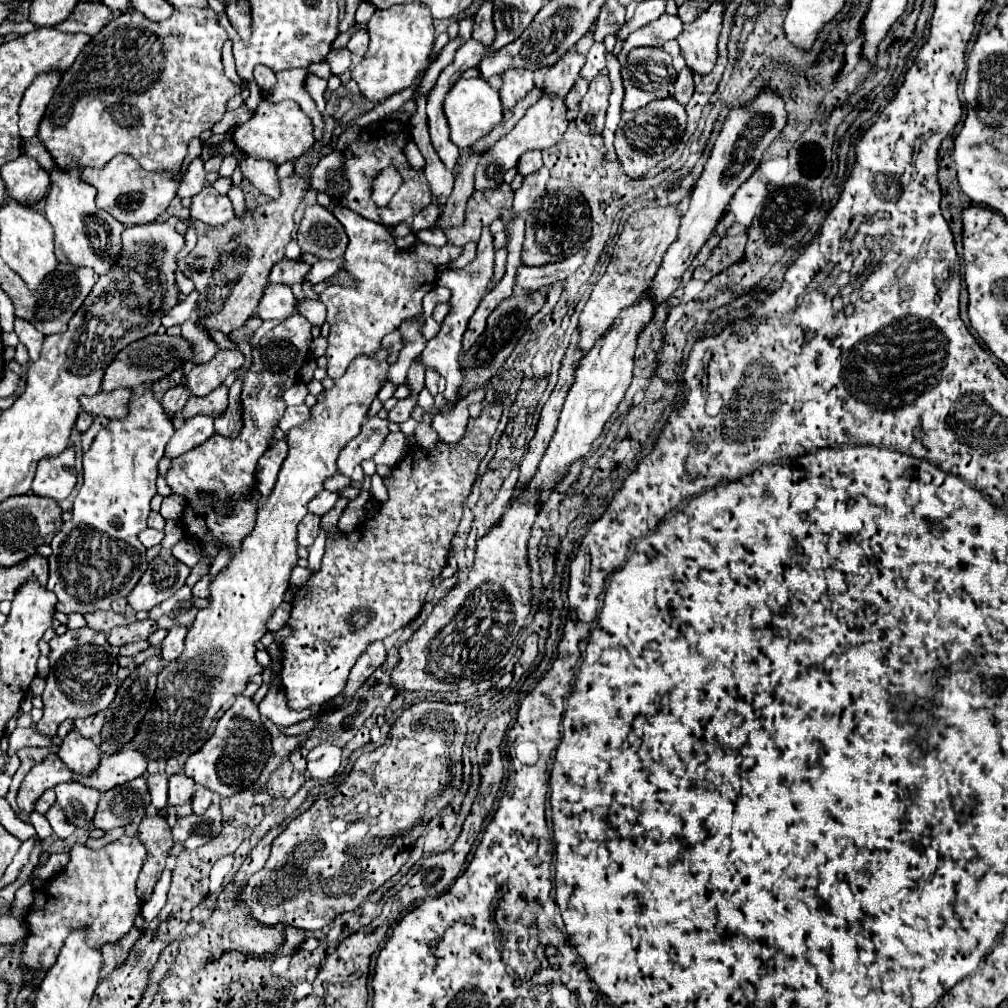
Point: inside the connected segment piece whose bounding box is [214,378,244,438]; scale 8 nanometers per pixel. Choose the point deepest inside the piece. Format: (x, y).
(229, 424)

